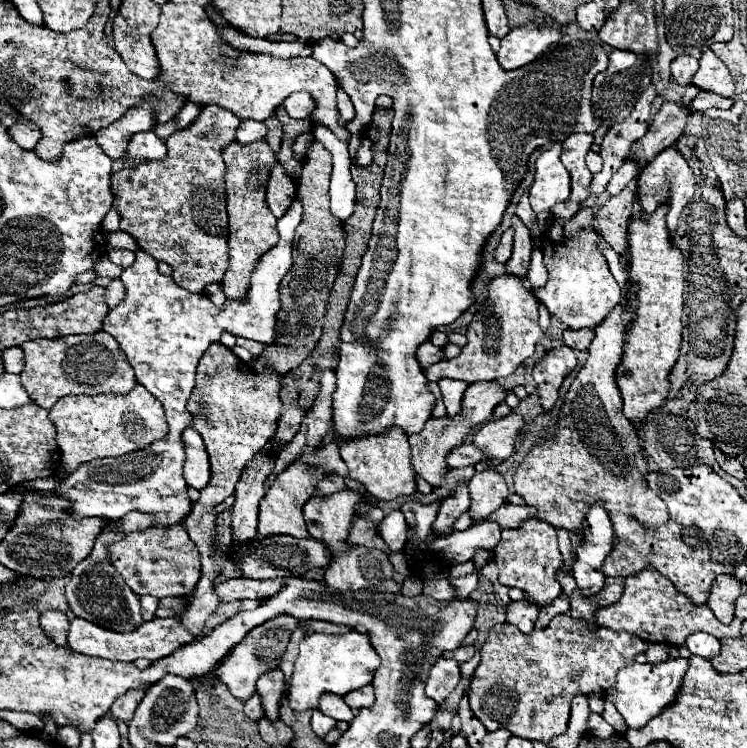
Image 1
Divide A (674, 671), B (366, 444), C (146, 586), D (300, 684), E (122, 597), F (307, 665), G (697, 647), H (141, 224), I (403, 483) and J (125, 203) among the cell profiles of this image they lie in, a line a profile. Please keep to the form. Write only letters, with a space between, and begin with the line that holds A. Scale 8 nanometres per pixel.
A
B I
C
D F
E
G
H J

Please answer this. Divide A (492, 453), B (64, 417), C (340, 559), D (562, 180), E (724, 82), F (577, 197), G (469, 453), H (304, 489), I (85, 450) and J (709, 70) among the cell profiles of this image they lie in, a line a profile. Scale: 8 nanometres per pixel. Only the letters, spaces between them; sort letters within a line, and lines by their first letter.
A
B I
C
D
E J
F
G
H

